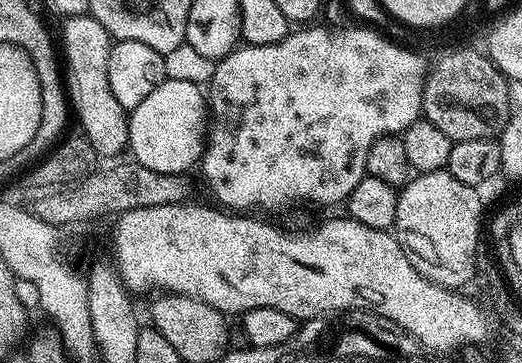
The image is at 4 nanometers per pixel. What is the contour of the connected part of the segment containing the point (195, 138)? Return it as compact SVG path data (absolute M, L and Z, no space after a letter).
M165 79L129 117L128 152L137 163L148 166L148 170L176 176L189 173L189 168L201 161L208 135L208 100L199 85Z

